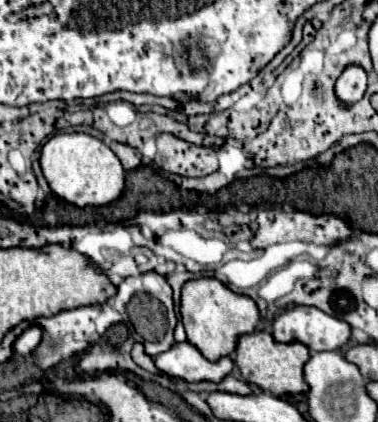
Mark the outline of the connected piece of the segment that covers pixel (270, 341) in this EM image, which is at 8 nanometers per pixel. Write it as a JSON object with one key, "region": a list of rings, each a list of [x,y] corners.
{"region":[[[255,331],[249,335],[241,335],[237,341],[237,349],[233,353],[233,361],[241,371],[241,377],[271,395],[297,395],[307,393],[309,385],[303,379],[303,365],[309,361],[309,349],[301,343],[277,343],[271,333]]]}

